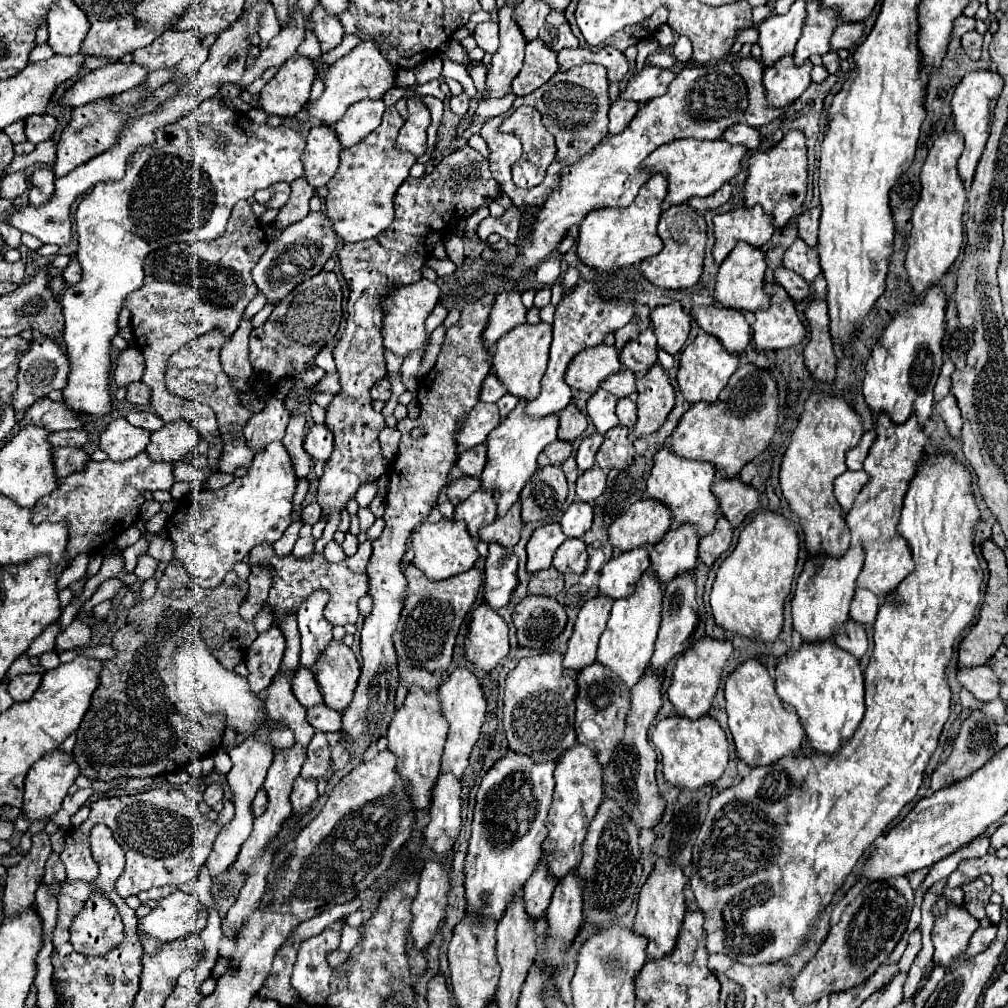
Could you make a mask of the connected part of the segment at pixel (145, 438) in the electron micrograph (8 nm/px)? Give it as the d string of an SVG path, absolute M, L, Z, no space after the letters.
M116 418L100 436L100 448L112 460L134 458L146 450L150 442L150 432L134 428L126 418Z

